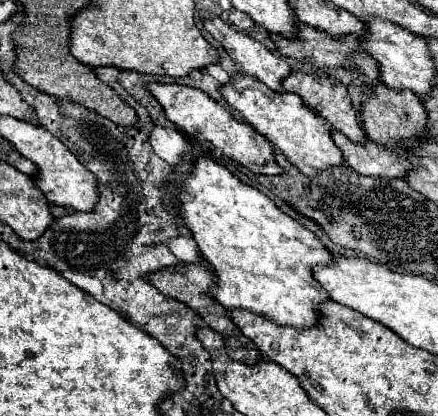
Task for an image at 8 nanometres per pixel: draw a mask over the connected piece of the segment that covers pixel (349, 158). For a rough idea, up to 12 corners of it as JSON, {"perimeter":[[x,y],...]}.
{"perimeter":[[332,130],[344,164],[374,178],[404,178],[412,166],[382,144],[352,144]]}

